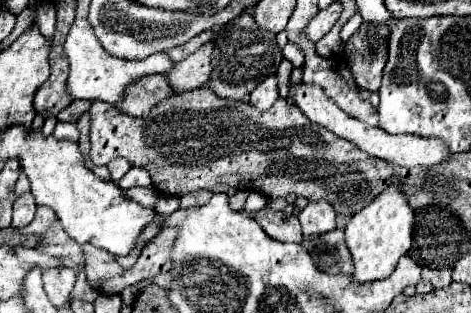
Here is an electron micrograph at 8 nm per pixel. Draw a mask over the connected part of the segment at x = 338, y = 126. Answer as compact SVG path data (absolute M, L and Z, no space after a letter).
M300 85L292 95L290 95L290 101L302 109L302 113L312 121L312 123L318 123L320 127L336 133L338 137L346 139L346 141L352 141L358 149L366 151L368 155L372 157L378 157L378 159L386 159L386 161L392 161L394 165L400 165L400 167L416 167L416 165L436 165L438 161L446 161L446 157L450 157L446 145L442 145L442 141L438 139L424 139L424 137L418 137L418 135L390 135L386 133L384 129L380 127L370 127L366 125L364 121L356 119L356 117L350 117L348 113L344 113L334 101L330 101L322 89L318 87L310 87L310 85Z

